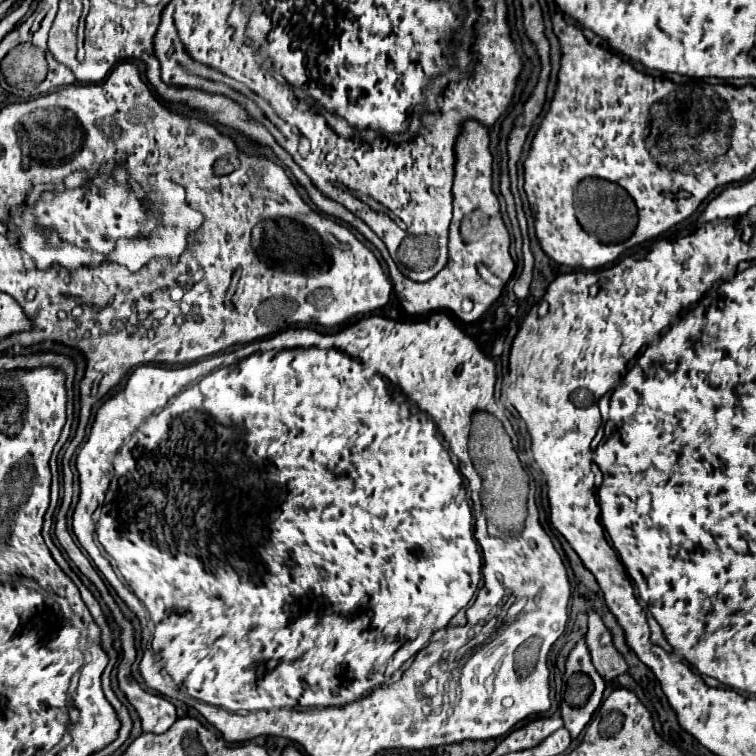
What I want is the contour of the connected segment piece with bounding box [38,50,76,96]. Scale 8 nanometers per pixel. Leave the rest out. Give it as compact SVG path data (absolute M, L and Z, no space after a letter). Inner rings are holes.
M47 50L47 63L48 63L48 73L46 76L46 80L44 80L44 84L42 86L38 86L38 94L40 96L44 96L44 94L50 94L52 90L56 90L56 88L62 88L62 86L70 86L70 84L74 84L76 80L74 80L74 74L66 68L66 66L62 66L62 64L58 64L58 62L54 62L53 57Z

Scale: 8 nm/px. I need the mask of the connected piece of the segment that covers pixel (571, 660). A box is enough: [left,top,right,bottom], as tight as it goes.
[562,638,606,738]

